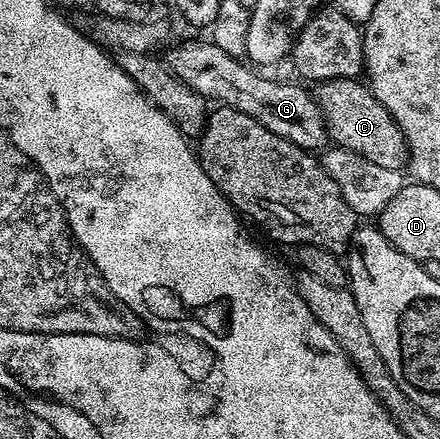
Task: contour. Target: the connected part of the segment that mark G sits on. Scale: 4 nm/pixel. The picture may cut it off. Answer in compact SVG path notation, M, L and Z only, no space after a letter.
M187 40L177 45L165 56L165 63L173 75L181 78L185 86L197 90L204 100L216 100L216 105L241 110L241 114L257 118L265 130L293 142L298 148L316 150L319 147L322 149L323 143L328 143L327 123L323 121L319 103L310 91L302 88L302 83L286 84L283 80L270 80L250 63L230 56L212 42L202 44L199 40Z

